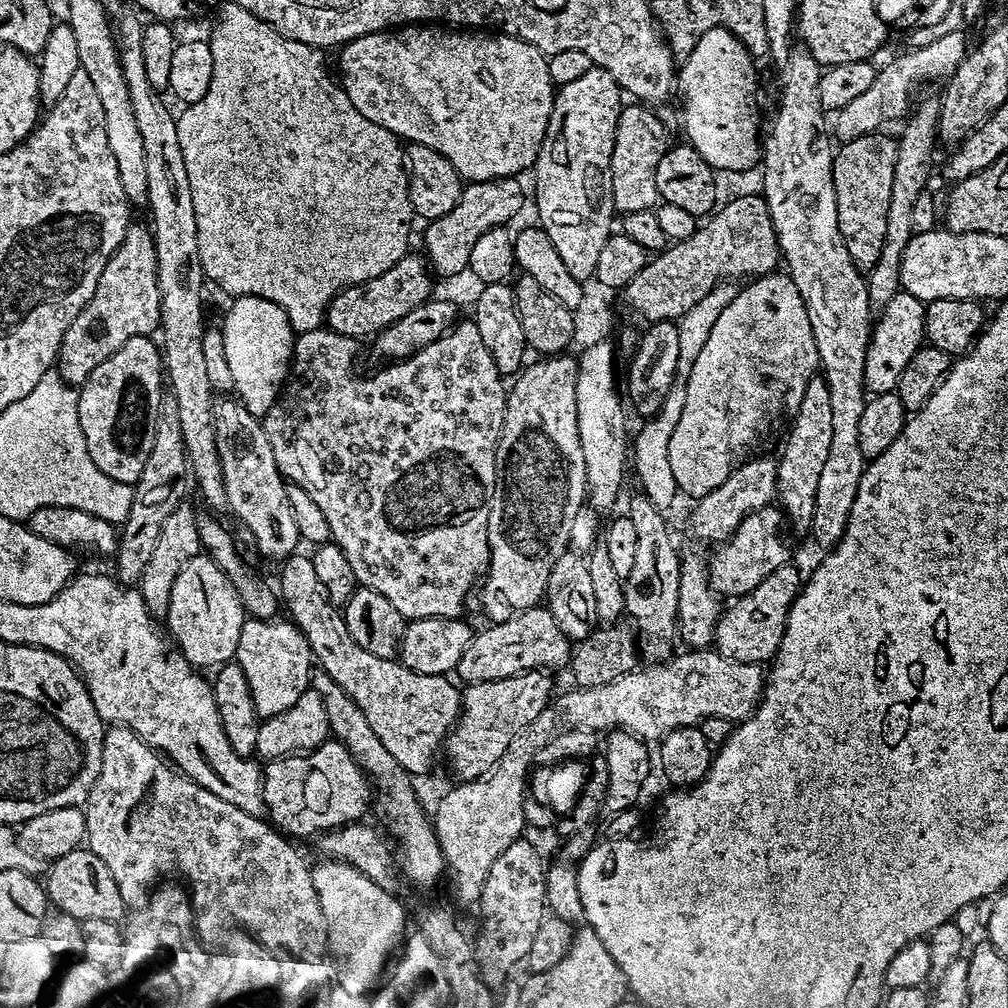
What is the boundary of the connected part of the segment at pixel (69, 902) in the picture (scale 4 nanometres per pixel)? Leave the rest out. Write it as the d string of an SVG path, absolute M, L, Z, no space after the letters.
M81 846L70 854L53 861L51 868L46 874L46 877L48 876L46 891L49 901L59 911L70 914L81 922L90 918L117 922L125 919L126 906L122 902L122 894L118 892L118 882L114 882L110 870L106 867L106 862L102 862L98 854L89 852L87 847Z

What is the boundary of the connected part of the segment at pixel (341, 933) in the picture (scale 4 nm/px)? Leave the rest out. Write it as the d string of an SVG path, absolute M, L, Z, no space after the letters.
M322 860L311 869L311 881L318 902L322 902L322 915L326 917L327 951L332 952L330 960L334 965L335 983L347 994L367 996L381 987L380 979L384 971L386 976L390 961L405 939L404 908L392 897L391 891L378 887L346 863Z

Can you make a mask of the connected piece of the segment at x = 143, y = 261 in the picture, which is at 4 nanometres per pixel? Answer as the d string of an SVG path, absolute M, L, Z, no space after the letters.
M136 222L129 223L126 238L122 238L122 246L114 250L110 262L106 262L106 270L102 270L102 278L98 278L98 286L94 286L94 298L82 306L78 318L70 322L70 330L62 338L60 355L56 357L55 371L71 386L79 386L94 374L97 366L102 366L110 354L122 350L130 338L152 336L160 326L160 291L158 290L158 258L154 254L154 242L151 231Z

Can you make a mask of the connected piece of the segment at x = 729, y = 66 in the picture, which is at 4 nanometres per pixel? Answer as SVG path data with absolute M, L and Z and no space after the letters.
M715 28L698 40L698 45L679 67L676 88L682 96L685 139L715 171L746 172L761 163L754 64L754 58L736 36L725 28Z

